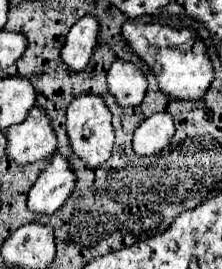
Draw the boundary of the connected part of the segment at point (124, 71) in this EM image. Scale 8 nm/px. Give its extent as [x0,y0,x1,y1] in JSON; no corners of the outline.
[108,60,148,108]

